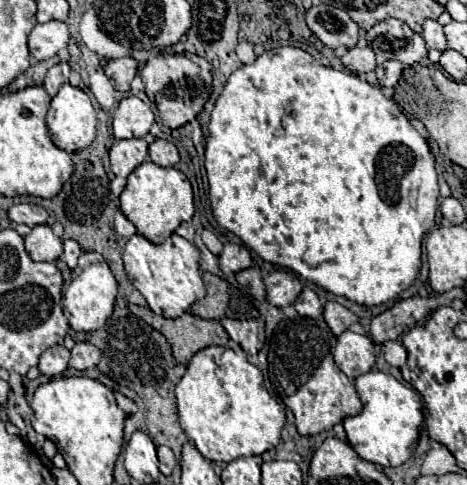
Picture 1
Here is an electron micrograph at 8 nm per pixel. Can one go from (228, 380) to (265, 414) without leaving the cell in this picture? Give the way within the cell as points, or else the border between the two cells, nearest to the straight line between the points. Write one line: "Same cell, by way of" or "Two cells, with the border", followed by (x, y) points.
Same cell, by way of (242, 380), (255, 405)

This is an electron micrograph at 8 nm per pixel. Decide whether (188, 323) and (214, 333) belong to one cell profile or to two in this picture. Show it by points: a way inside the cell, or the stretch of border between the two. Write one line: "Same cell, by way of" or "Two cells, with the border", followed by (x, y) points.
Same cell, by way of (200, 335)

